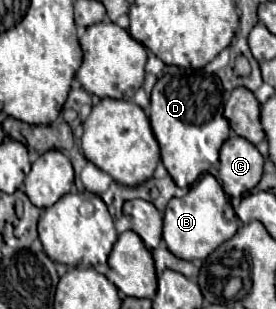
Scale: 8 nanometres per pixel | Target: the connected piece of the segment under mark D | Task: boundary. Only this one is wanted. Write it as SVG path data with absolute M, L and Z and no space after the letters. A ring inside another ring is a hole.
M182 69L164 73L152 89L150 123L162 149L162 163L178 187L190 187L202 173L218 163L218 151L230 127L222 115L224 89L216 75Z

